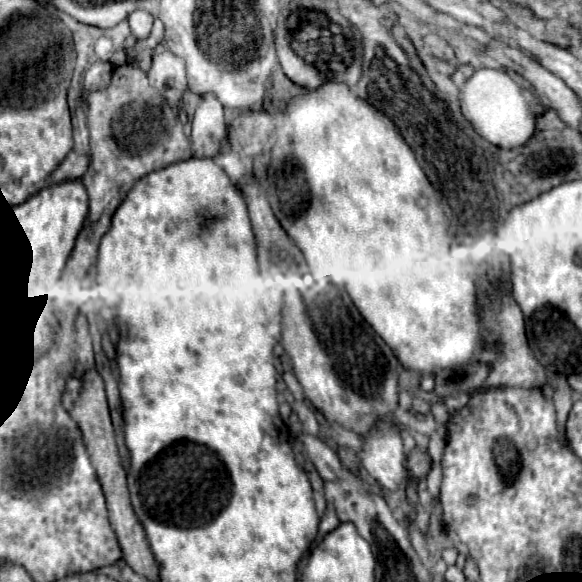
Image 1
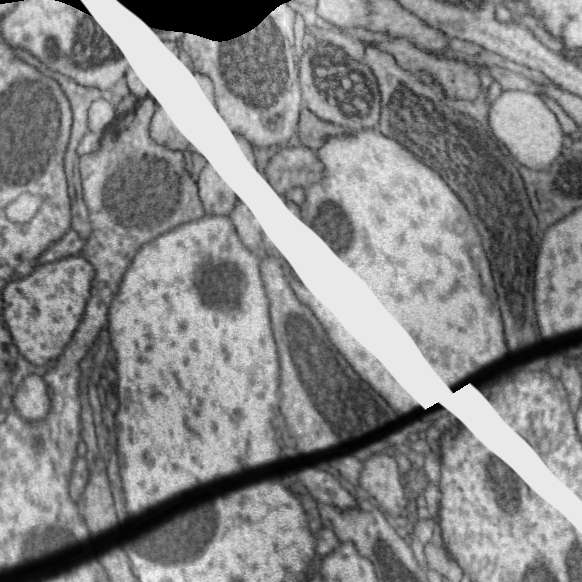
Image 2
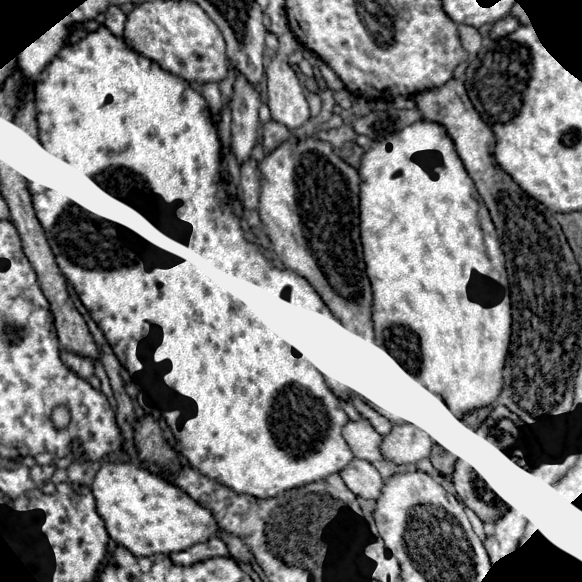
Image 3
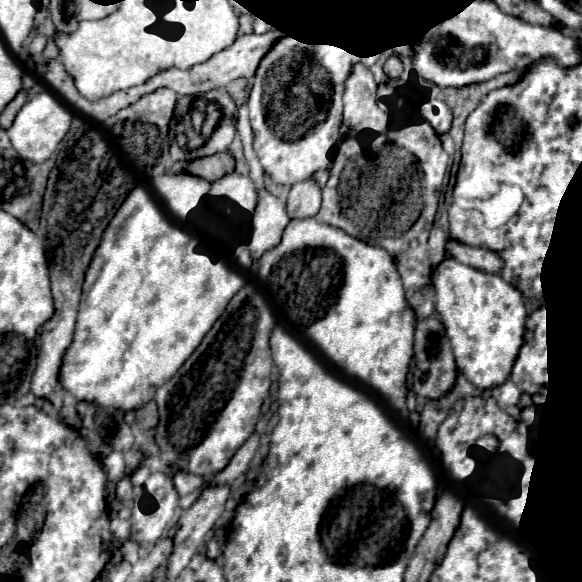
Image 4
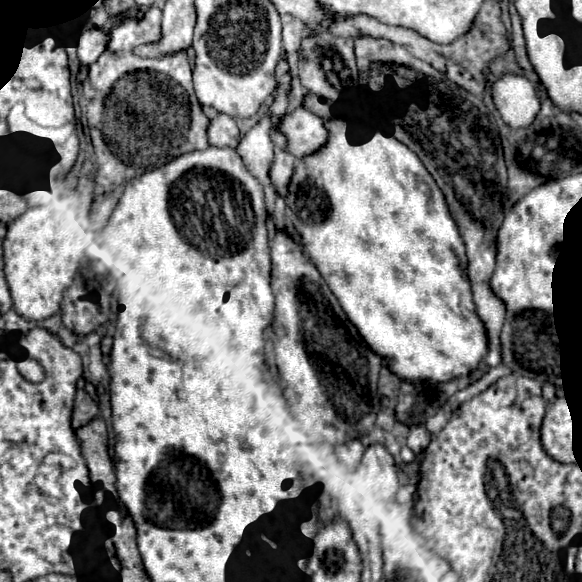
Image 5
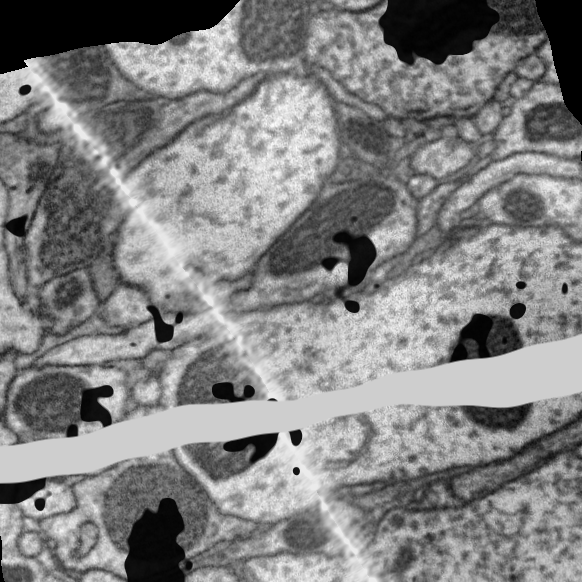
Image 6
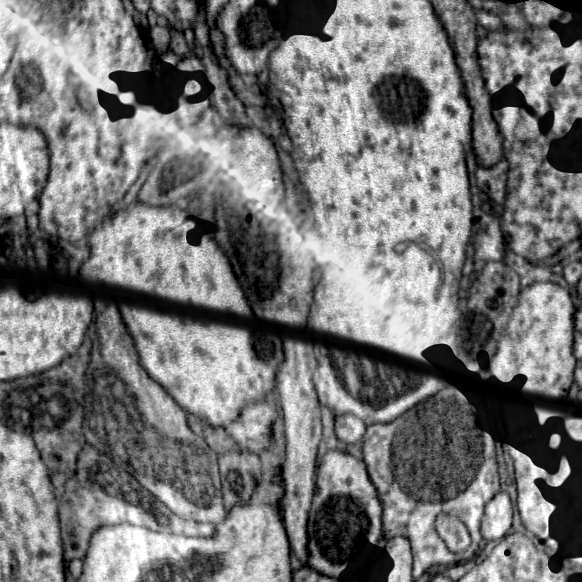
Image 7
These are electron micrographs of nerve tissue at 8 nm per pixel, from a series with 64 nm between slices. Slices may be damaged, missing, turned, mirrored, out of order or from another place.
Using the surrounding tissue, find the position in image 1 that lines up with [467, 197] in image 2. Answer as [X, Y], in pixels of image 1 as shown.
[433, 172]

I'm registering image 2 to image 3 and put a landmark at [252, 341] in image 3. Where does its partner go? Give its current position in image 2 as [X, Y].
[230, 379]

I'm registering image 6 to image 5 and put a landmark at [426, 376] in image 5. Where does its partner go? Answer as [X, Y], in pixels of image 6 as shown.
[328, 133]

